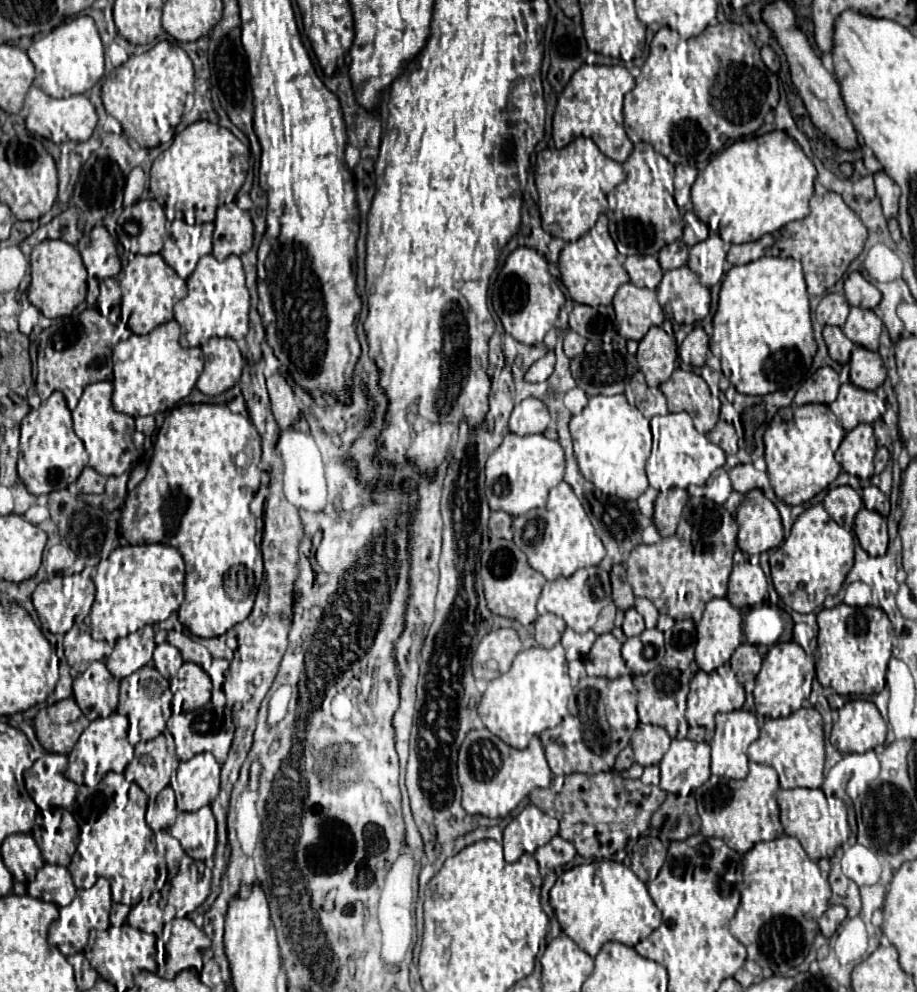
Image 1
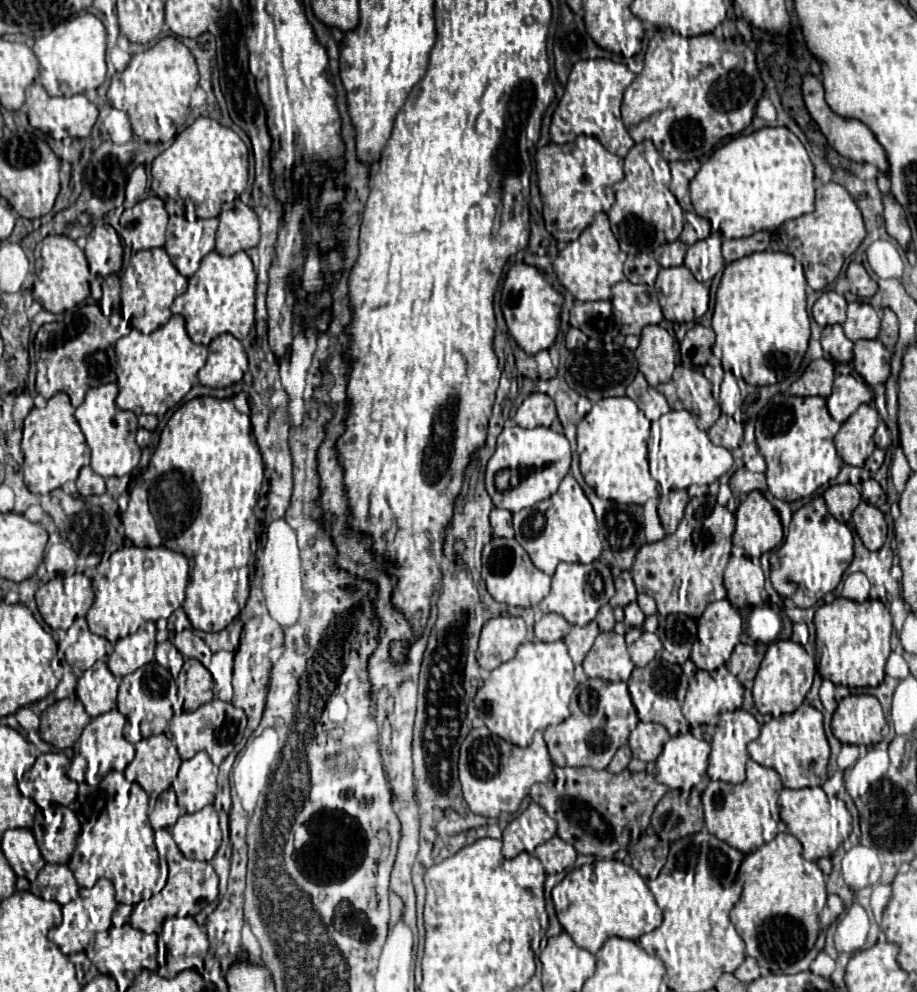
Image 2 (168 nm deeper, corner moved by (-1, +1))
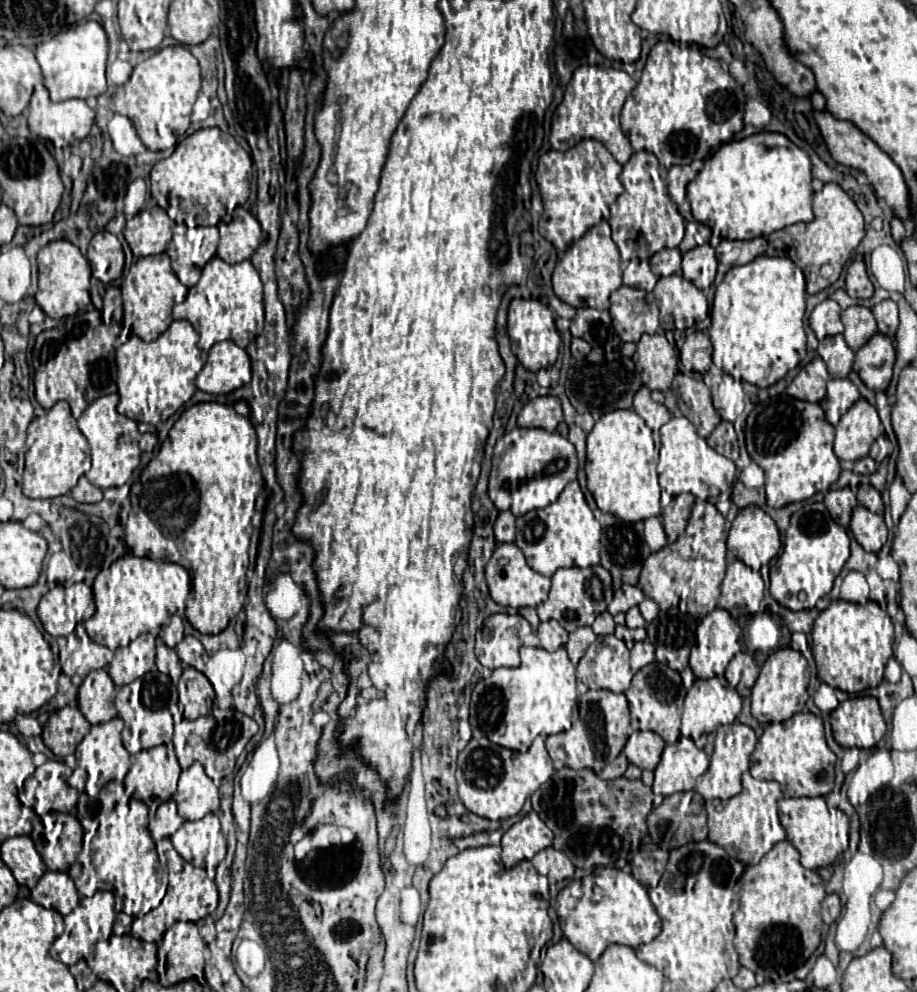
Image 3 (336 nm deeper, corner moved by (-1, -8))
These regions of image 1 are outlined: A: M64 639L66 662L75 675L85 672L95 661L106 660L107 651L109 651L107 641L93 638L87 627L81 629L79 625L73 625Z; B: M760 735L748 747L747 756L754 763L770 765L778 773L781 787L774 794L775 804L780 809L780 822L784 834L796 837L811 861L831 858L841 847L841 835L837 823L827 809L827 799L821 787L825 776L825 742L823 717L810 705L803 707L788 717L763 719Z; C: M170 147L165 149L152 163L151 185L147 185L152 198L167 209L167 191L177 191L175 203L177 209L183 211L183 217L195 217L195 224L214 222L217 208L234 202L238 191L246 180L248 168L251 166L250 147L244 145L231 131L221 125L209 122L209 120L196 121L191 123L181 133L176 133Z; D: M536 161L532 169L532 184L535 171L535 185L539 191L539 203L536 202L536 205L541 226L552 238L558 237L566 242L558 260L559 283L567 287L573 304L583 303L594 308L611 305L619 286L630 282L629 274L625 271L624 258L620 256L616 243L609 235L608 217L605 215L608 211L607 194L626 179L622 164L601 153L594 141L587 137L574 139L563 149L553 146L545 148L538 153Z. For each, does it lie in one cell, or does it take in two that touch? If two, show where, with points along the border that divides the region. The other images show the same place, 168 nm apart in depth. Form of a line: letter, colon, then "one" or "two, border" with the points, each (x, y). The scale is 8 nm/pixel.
A: one
B: two, border (779, 788), (806, 787), (815, 789)
C: one
D: two, border (604, 214), (602, 213), (575, 240), (566, 242)

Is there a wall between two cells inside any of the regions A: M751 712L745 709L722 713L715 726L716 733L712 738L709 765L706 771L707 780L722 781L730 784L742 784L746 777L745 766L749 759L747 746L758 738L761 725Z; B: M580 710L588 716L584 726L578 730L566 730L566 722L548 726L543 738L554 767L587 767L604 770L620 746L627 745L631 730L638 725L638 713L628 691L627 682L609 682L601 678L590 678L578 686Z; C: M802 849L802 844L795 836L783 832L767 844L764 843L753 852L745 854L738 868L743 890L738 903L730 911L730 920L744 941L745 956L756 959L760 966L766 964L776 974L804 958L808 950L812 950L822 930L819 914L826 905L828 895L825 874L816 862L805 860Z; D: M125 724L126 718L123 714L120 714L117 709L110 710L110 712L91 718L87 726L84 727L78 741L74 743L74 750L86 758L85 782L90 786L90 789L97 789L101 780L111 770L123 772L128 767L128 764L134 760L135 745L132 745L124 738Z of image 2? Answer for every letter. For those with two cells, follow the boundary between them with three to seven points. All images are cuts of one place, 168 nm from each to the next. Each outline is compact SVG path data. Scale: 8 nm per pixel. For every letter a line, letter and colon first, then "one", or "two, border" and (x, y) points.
A: one
B: one
C: one
D: one

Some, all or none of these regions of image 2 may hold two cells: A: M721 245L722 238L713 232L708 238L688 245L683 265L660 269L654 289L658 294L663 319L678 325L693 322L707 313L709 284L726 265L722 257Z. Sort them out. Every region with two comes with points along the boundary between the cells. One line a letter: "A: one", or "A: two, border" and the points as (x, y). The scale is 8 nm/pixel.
A: two, border (682, 265), (699, 281), (708, 284)

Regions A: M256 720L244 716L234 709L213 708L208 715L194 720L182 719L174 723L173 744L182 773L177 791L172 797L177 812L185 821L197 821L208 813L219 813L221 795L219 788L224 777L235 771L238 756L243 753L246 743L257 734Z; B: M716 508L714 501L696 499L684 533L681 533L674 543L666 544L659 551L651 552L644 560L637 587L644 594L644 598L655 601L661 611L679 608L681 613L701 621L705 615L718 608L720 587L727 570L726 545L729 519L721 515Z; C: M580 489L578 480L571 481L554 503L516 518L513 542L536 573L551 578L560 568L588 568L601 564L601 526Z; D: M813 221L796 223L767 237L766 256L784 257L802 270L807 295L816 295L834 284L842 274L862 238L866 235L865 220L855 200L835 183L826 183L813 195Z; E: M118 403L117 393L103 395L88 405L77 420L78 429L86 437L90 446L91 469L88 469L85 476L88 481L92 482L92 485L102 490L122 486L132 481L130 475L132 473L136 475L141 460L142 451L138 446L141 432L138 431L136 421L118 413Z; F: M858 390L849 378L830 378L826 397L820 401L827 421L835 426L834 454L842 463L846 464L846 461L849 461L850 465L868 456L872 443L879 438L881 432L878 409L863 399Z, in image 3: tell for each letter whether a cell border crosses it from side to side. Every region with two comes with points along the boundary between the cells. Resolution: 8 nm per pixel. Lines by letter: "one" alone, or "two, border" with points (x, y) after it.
A: two, border (182, 770), (197, 761), (203, 767), (205, 773), (219, 787)
B: one
C: one
D: one
E: one
F: two, border (862, 398), (839, 419), (836, 426)

